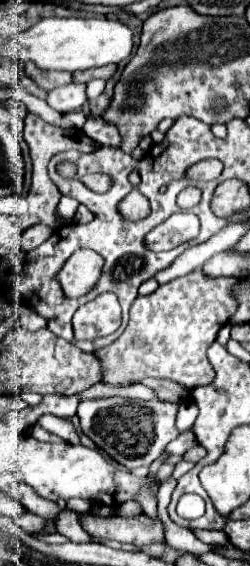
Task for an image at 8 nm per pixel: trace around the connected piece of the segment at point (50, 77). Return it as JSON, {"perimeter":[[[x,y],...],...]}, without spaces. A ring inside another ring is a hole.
{"perimeter":[[[27,64],[27,76],[33,78],[43,90],[53,90],[63,84],[71,84],[71,72],[57,72],[57,70],[39,70],[35,64]]]}

